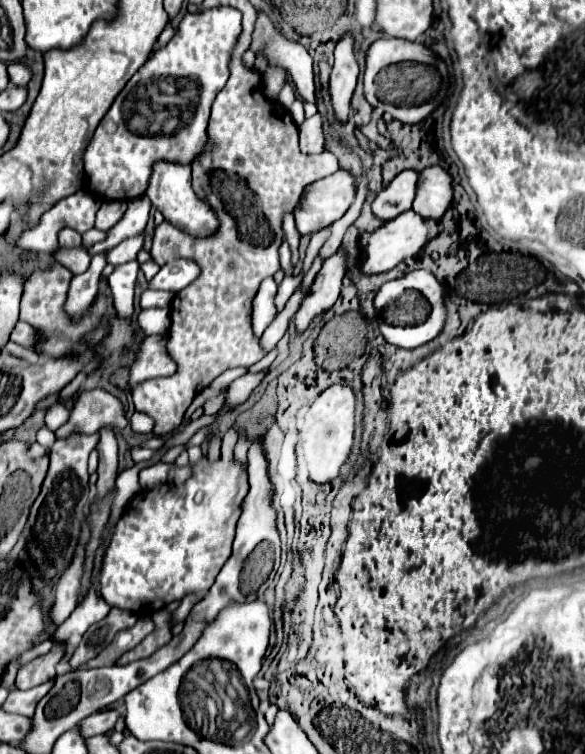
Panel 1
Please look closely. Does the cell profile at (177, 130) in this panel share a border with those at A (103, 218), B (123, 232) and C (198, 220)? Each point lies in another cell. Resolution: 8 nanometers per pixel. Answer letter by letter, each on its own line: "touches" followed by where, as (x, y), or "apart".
A: touches (115, 199)
B: touches (136, 197)
C: touches (162, 158)

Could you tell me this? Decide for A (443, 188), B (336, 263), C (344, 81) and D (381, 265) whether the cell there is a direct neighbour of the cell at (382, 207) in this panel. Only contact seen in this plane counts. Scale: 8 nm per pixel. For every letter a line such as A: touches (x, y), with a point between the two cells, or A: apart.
A: touches (416, 189)
B: apart
C: apart
D: touches (398, 214)

